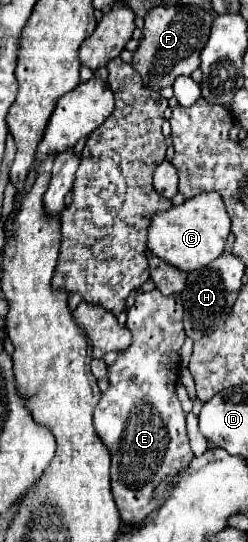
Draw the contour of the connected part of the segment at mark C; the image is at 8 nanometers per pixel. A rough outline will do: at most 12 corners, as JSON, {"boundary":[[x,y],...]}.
{"boundary":[[205,192],[149,224],[147,248],[193,272],[221,256],[231,220]]}

